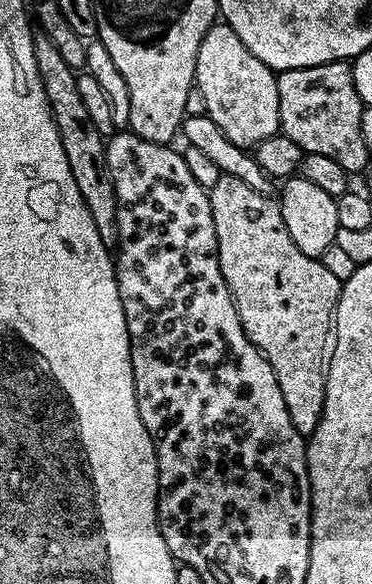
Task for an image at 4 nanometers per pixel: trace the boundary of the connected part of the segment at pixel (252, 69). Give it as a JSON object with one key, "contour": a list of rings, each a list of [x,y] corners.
{"contour":[[[224,21],[214,23],[207,37],[203,37],[203,45],[199,45],[195,86],[207,100],[205,114],[211,117],[211,121],[215,121],[215,125],[219,125],[219,129],[223,129],[223,133],[227,133],[227,137],[231,137],[231,141],[235,141],[235,145],[252,149],[267,137],[278,134],[281,118],[277,75],[272,67],[263,65],[263,61],[259,61],[259,57],[255,57],[255,53],[251,53],[243,41],[239,41],[235,29],[231,29]]]}

